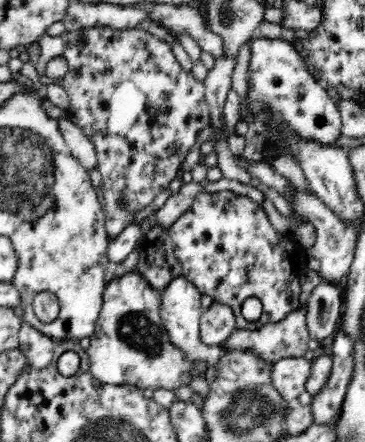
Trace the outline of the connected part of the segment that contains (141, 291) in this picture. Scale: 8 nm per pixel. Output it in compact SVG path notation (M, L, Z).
M136 270L120 279L115 278L106 286L101 313L86 350L90 372L95 380L105 385L135 385L143 391L167 389L174 392L183 385L190 386L197 377L204 377L207 373L203 361L191 360L187 352L171 342L167 328L160 318L161 292L151 288Z

